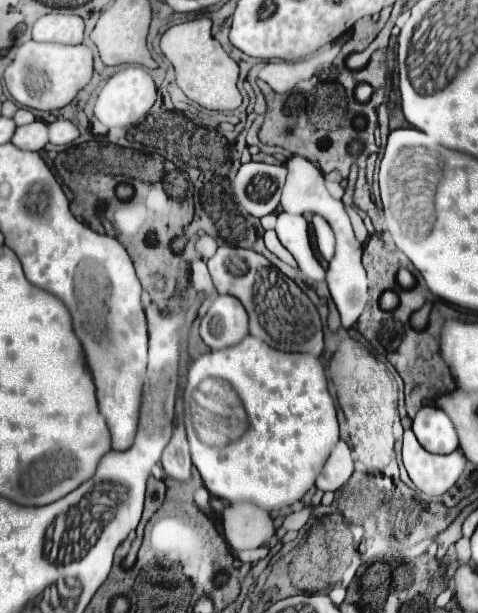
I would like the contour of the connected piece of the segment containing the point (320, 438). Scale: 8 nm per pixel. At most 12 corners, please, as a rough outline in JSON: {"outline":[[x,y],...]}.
{"outline":[[246,335],[190,363],[250,427],[192,463],[228,503],[300,501],[338,441],[318,357]]}

